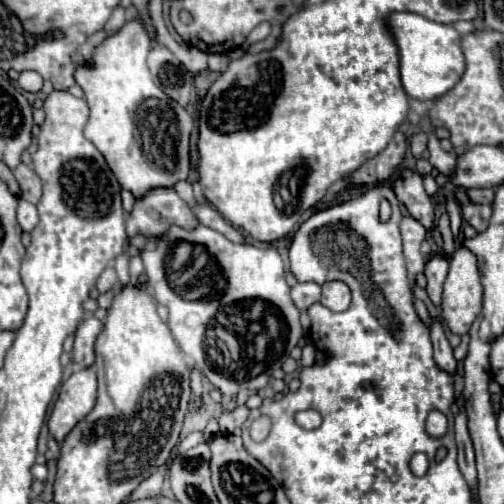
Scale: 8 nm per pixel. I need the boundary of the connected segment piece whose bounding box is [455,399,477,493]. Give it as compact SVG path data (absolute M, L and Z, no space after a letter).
M459 399L457 405L461 407L459 415L455 417L455 441L457 441L457 449L459 449L459 469L465 475L471 491L477 493L475 453L473 453L473 443L471 443L469 431L467 431L467 415L465 415L465 409L463 409L463 399Z

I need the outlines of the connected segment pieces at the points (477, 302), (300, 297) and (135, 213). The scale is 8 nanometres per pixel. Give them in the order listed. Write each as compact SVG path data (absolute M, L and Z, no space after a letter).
M461 247L459 251L455 251L455 255L451 257L449 263L449 275L445 279L443 285L443 301L441 301L441 309L443 309L443 319L447 323L447 327L451 329L451 333L463 335L469 331L471 323L477 319L479 311L481 311L481 301L483 301L483 287L479 281L479 269L477 269L477 259L473 257L473 253L465 247Z
M297 283L291 289L291 297L293 303L299 311L309 309L313 303L317 303L321 299L321 287L317 283Z
M153 189L135 201L131 217L127 219L127 235L153 237L169 231L173 225L195 229L199 219L173 189Z

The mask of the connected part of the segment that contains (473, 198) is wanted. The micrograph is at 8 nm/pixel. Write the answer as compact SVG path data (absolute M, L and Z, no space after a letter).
M467 189L467 197L471 203L491 203L493 201L493 189Z

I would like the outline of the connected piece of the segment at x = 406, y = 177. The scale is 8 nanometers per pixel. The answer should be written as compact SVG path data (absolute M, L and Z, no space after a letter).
M407 169L401 171L393 185L393 191L413 219L417 219L427 231L435 229L435 207L423 189L423 177L419 173Z

